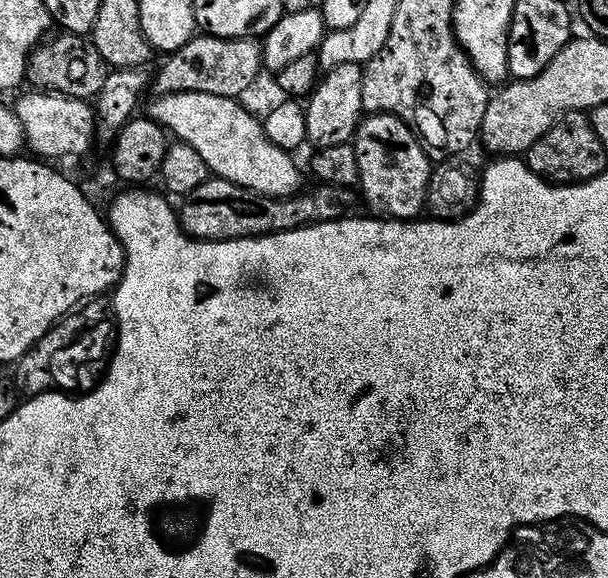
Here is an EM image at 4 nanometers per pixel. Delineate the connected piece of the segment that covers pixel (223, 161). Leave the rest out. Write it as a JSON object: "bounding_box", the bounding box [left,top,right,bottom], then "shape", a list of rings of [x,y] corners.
{"bounding_box":[148,92,302,196],"shape":[[[173,92],[167,96],[159,96],[151,99],[151,101],[150,109],[148,109],[150,119],[155,120],[156,123],[162,125],[162,127],[166,129],[167,133],[174,135],[175,132],[175,134],[178,135],[175,137],[177,137],[181,143],[192,146],[192,150],[196,150],[196,154],[200,154],[200,158],[204,158],[204,162],[210,167],[211,173],[213,173],[217,179],[227,180],[233,184],[239,184],[242,188],[247,188],[250,192],[258,192],[261,196],[292,196],[299,191],[300,185],[298,185],[298,183],[301,182],[302,176],[298,173],[297,166],[294,165],[293,159],[295,157],[291,155],[291,153],[285,152],[285,150],[283,150],[280,146],[276,146],[272,142],[268,142],[268,138],[262,129],[261,119],[259,119],[257,115],[254,117],[244,105],[238,104],[242,102],[239,102],[235,99],[235,97],[204,94],[203,92]]]}

